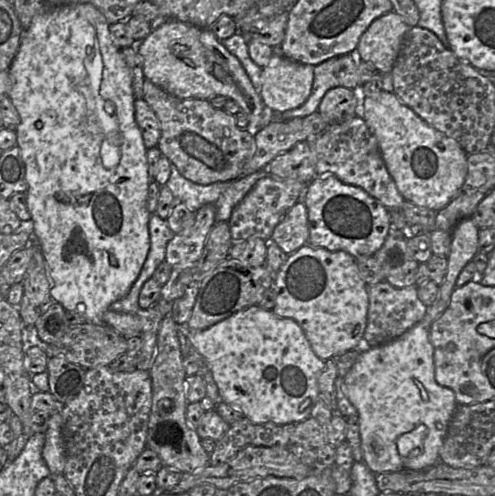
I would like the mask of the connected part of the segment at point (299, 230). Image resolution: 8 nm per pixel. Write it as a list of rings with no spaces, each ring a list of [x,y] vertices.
[[[302,201],[286,213],[269,240],[274,241],[288,255],[309,242],[308,211]]]

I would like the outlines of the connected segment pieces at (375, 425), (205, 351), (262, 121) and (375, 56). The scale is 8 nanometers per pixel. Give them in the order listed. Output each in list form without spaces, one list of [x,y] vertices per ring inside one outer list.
[[[471,217],[461,220],[454,227],[447,258],[447,273],[439,286],[435,301],[427,307],[424,318],[398,338],[363,351],[343,379],[343,391],[356,408],[359,417],[362,461],[374,474],[402,470],[421,471],[440,462],[440,449],[458,404],[455,392],[449,387],[439,385],[435,380],[434,348],[429,334],[432,323],[447,309],[460,272],[478,252],[478,233],[479,227]]]
[[[258,305],[242,309],[204,330],[191,330],[178,325],[178,330],[188,337],[192,346],[205,358],[217,384],[221,400],[237,408],[254,424],[299,423],[311,417],[312,408],[320,396],[318,377],[325,367],[301,328],[292,318],[283,318],[272,310]]]
[[[168,19],[137,44],[145,79],[180,99],[210,100],[224,96],[235,101],[249,122],[254,135],[273,119],[260,94],[255,90],[240,61],[232,55],[208,28],[199,28],[179,20]]]
[[[394,11],[382,15],[374,20],[360,37],[356,48],[358,57],[373,65],[381,74],[391,73],[408,29],[409,27]]]

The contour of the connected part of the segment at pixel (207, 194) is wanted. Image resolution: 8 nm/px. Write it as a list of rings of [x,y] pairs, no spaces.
[[[171,163],[170,168],[170,177],[165,186],[176,201],[184,202],[194,213],[206,204],[213,204],[216,222],[229,222],[234,207],[258,180],[269,175],[267,169],[262,169],[234,181],[200,185],[183,177],[174,164]]]

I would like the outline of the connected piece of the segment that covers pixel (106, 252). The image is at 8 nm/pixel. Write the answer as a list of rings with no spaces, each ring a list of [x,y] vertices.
[[[79,3],[79,4],[70,4],[57,6],[51,9],[48,9],[42,13],[37,14],[33,19],[28,29],[23,33],[19,49],[8,69],[10,87],[7,93],[7,97],[12,101],[14,107],[16,108],[19,114],[19,124],[15,130],[17,136],[16,145],[20,149],[21,158],[25,165],[25,181],[27,183],[26,190],[26,204],[27,208],[31,214],[31,220],[29,224],[24,224],[29,228],[32,235],[32,242],[34,243],[42,252],[45,260],[45,269],[50,280],[50,296],[51,299],[55,302],[61,304],[65,310],[69,310],[75,313],[78,313],[86,319],[86,322],[91,323],[102,323],[103,314],[109,310],[110,305],[122,298],[124,298],[130,291],[132,285],[138,278],[141,269],[146,260],[147,254],[150,249],[150,237],[149,237],[149,219],[151,213],[147,208],[147,197],[148,197],[148,187],[150,185],[150,177],[148,175],[148,162],[147,162],[147,148],[144,145],[141,130],[139,129],[136,120],[135,120],[135,97],[132,88],[132,72],[126,65],[125,61],[122,58],[120,48],[116,47],[111,39],[109,24],[106,21],[104,15],[92,4],[90,3]]]

